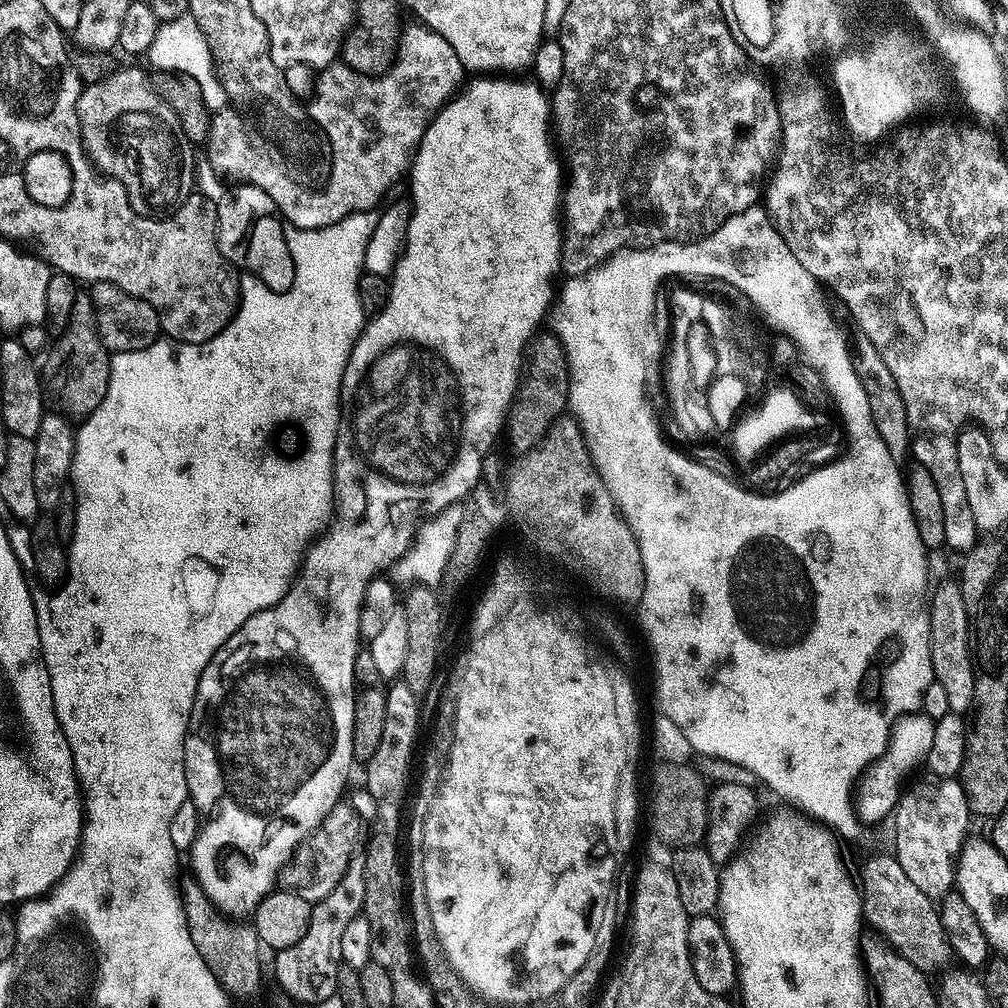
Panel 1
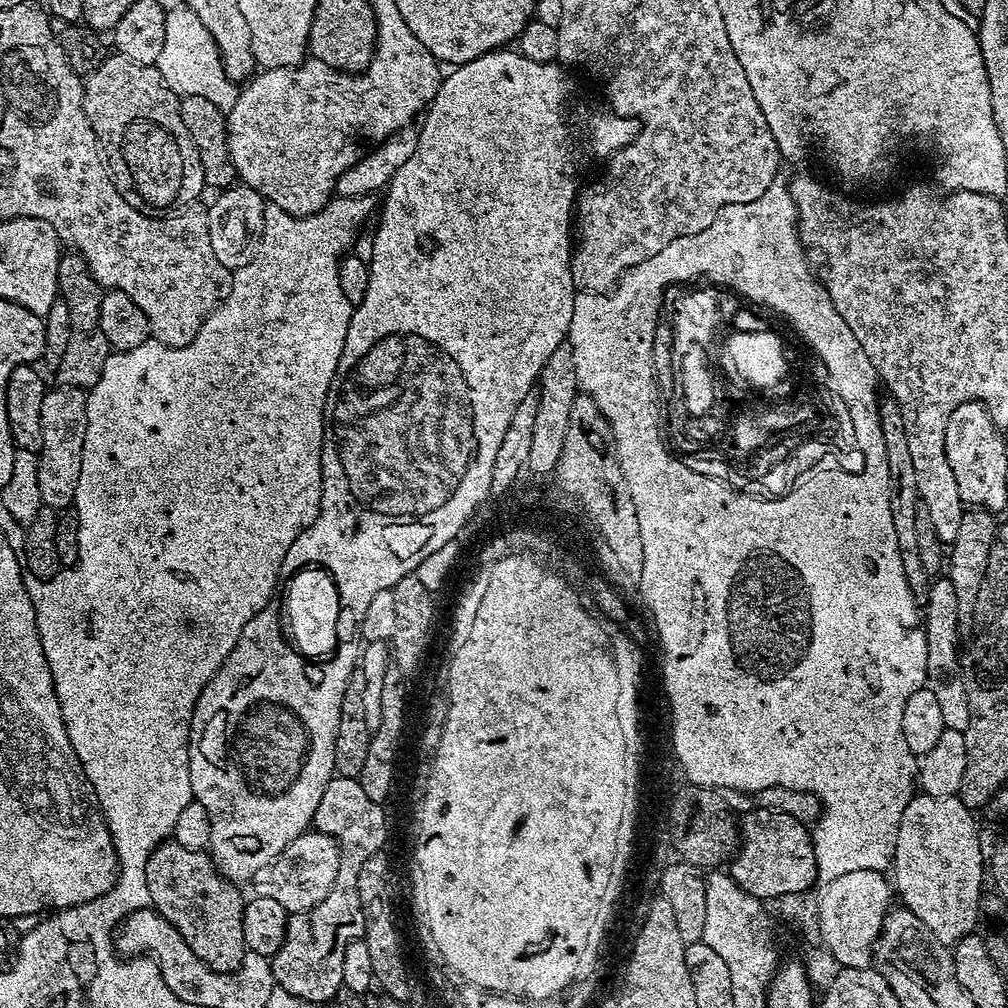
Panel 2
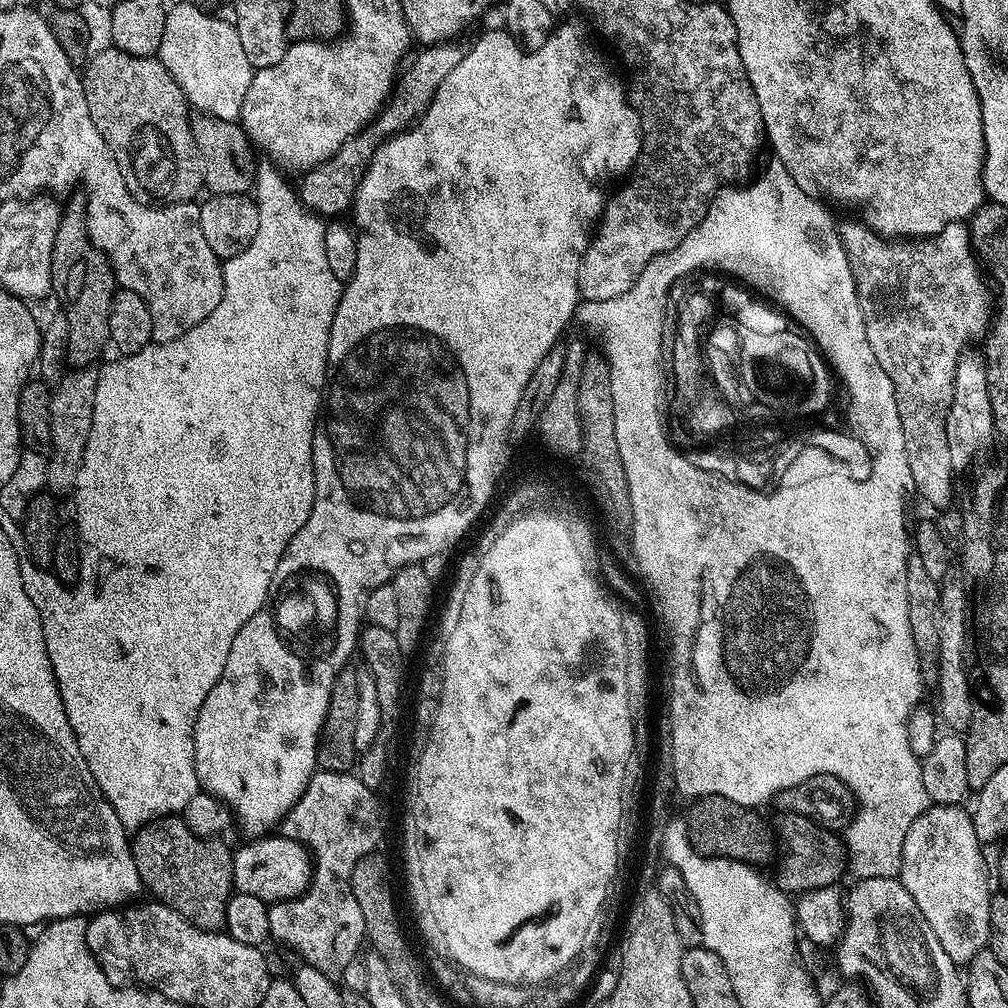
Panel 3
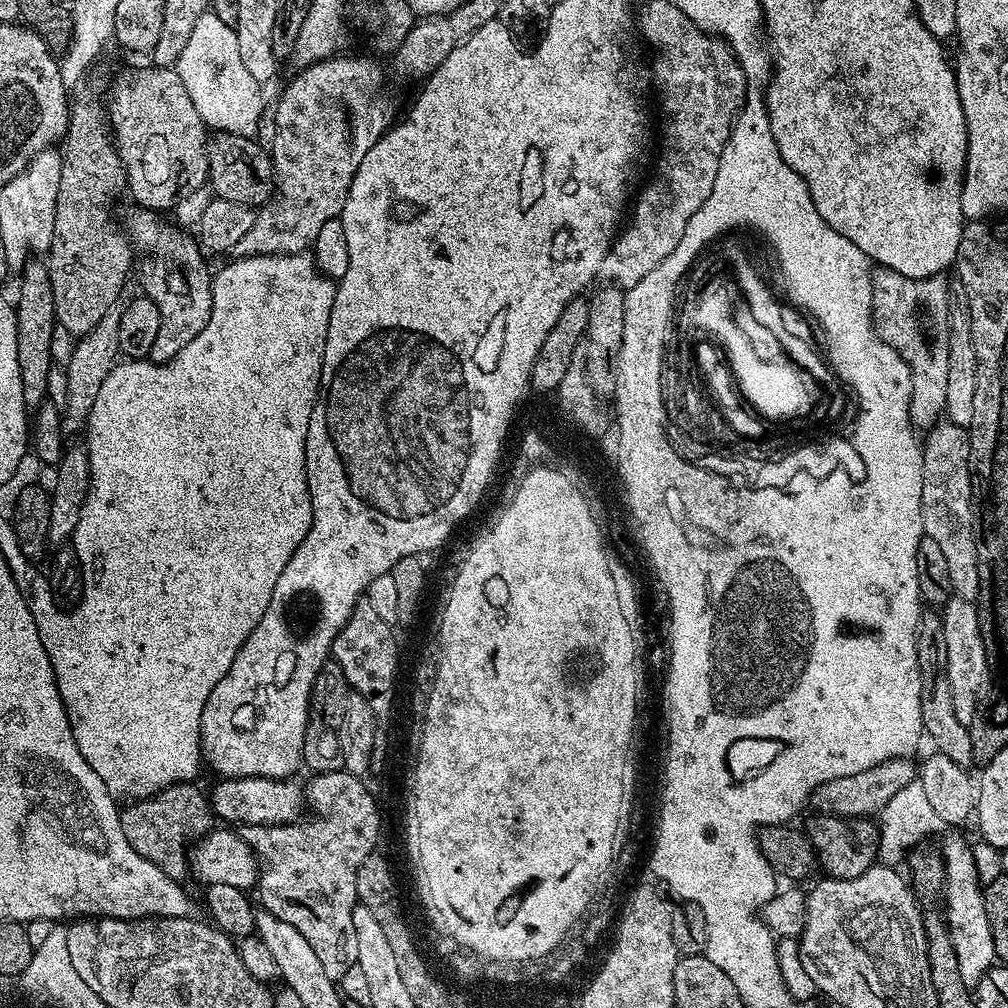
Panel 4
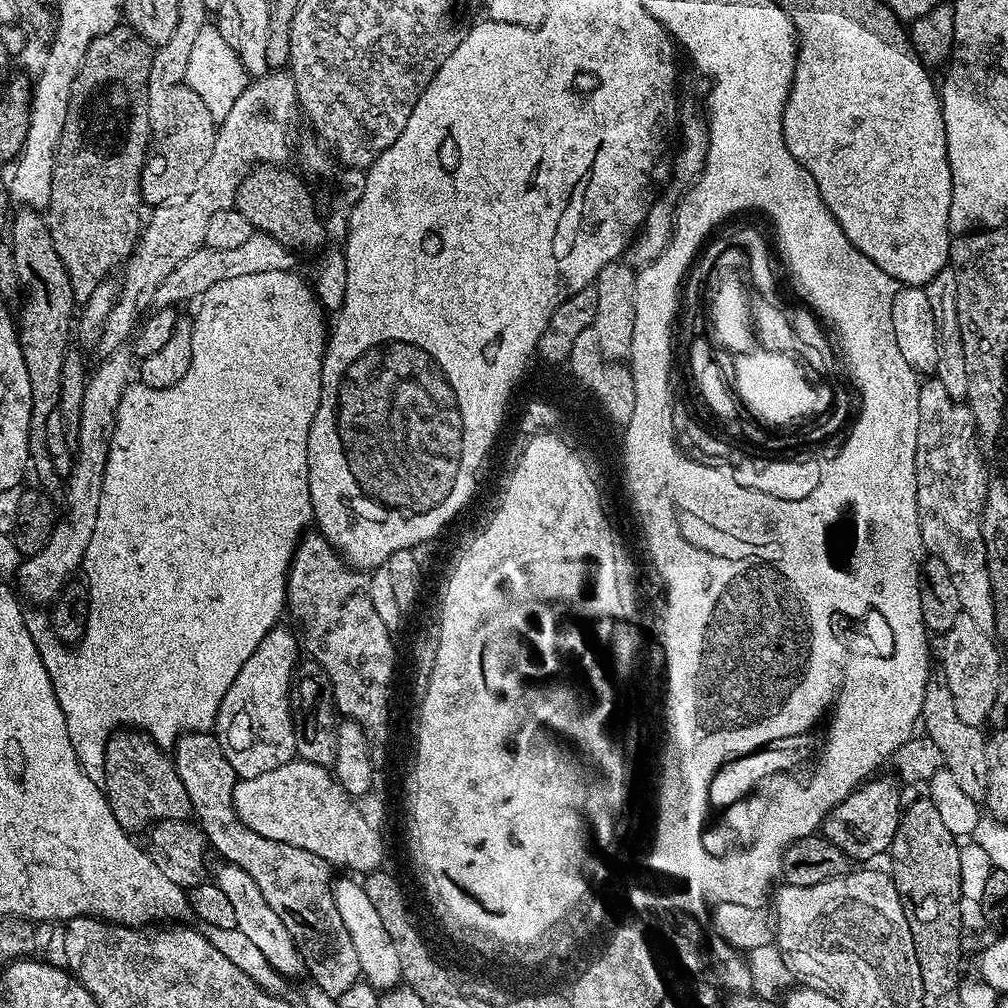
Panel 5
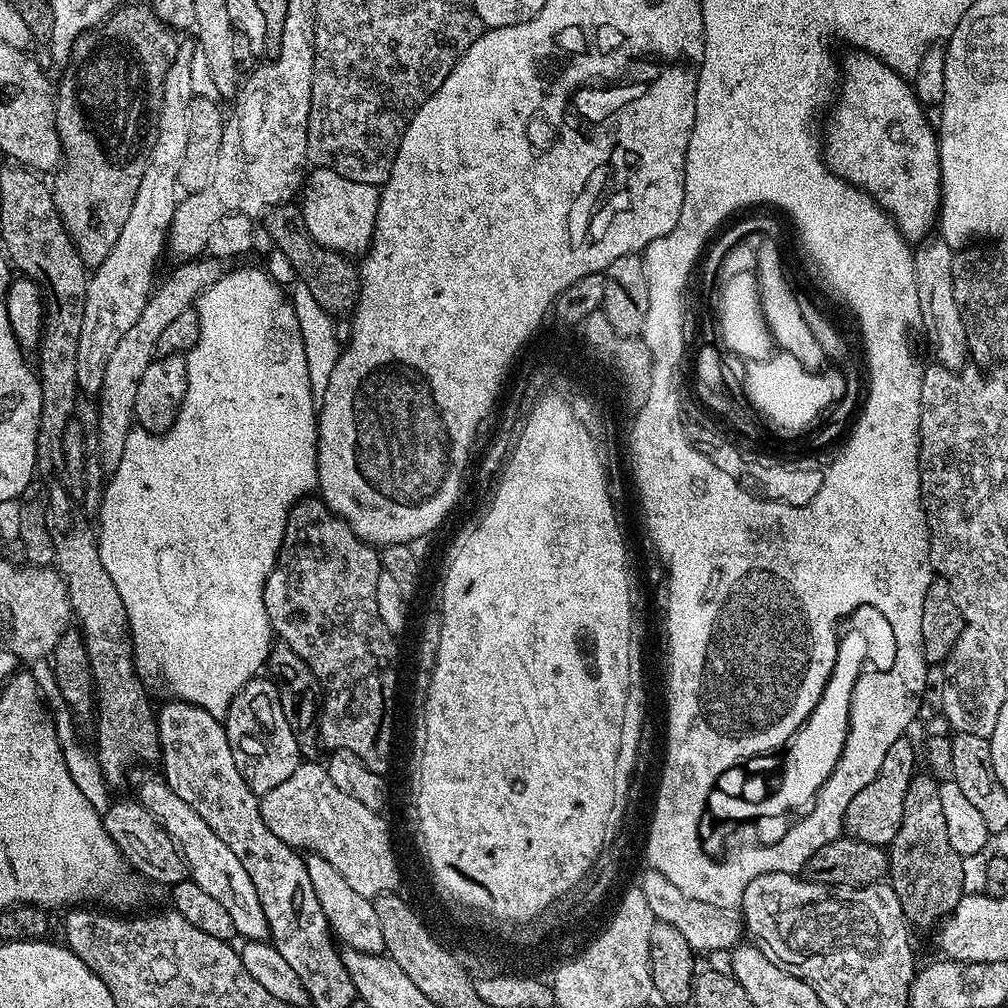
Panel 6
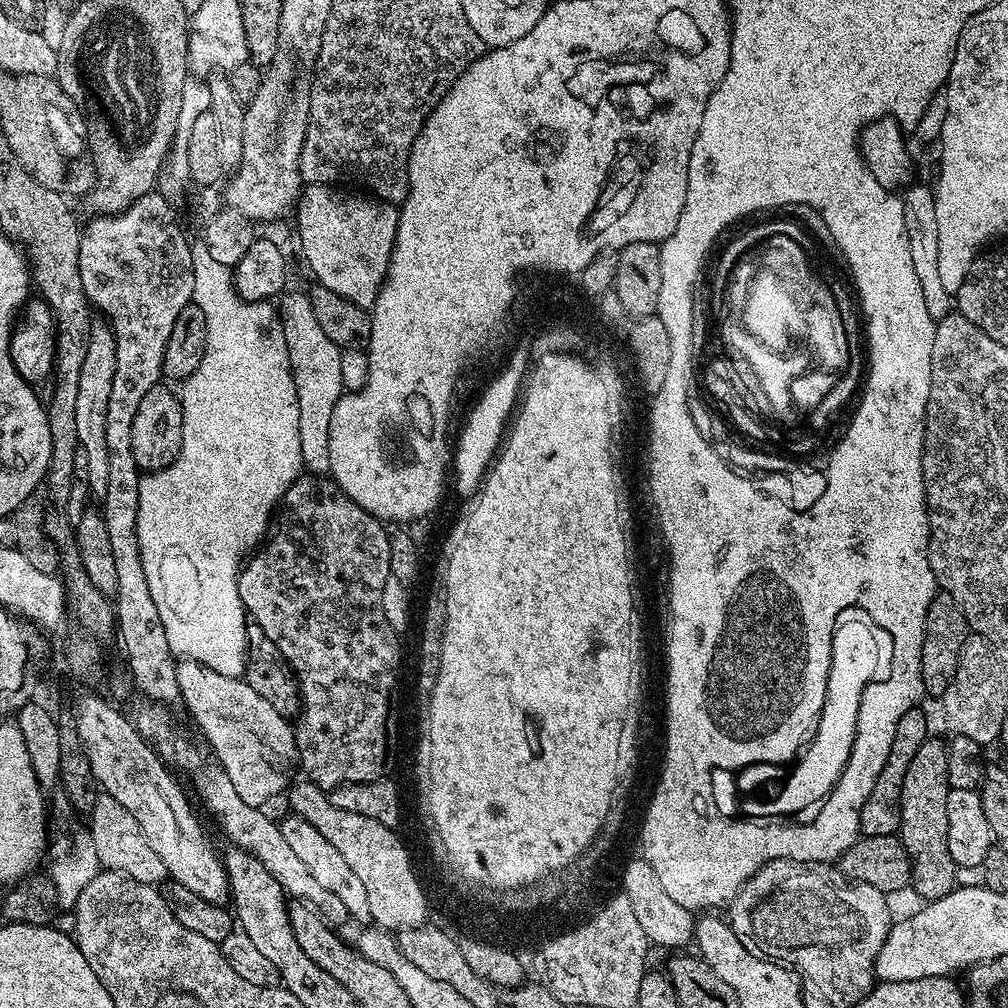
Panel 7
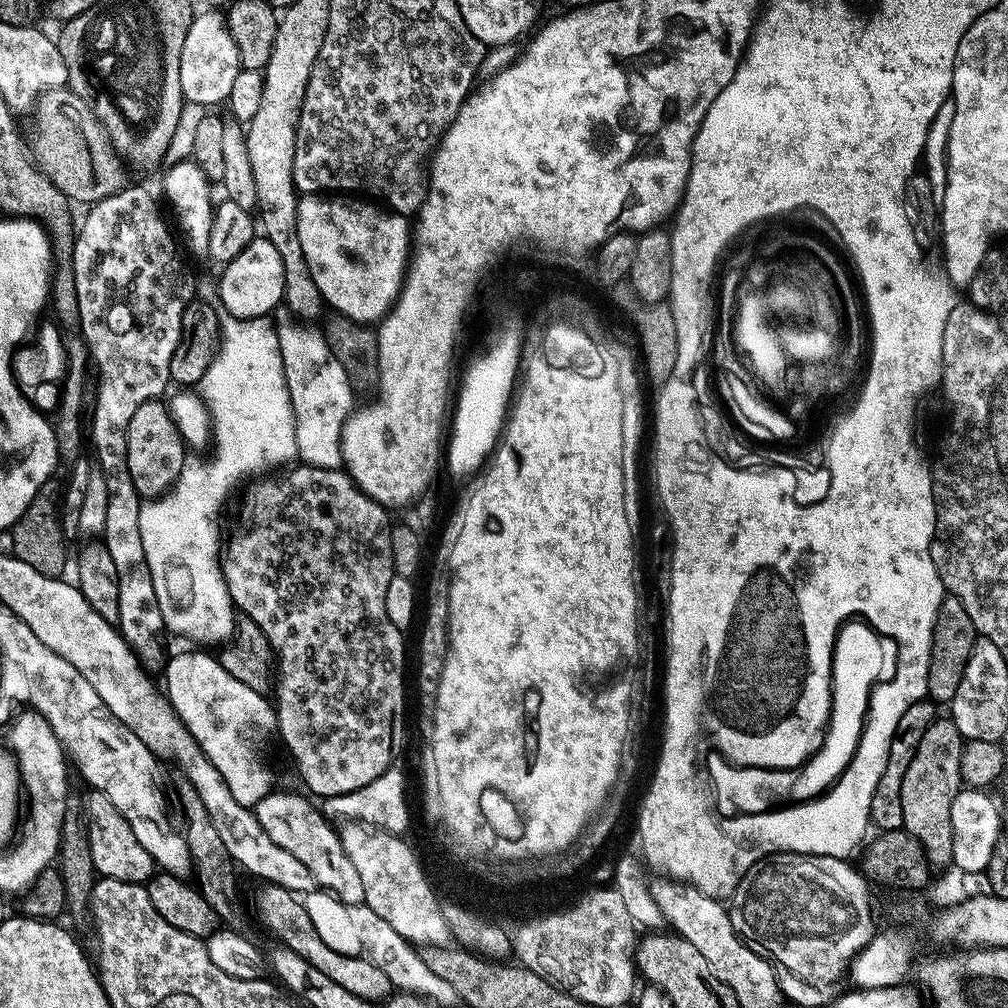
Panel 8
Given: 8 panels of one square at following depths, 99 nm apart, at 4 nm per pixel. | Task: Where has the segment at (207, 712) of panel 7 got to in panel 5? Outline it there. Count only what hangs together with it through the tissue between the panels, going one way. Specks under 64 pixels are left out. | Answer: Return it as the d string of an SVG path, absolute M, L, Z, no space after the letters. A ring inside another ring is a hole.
M277 626L262 638L258 650L250 654L246 666L238 670L238 678L226 690L216 715L214 735L237 777L266 774L266 770L274 770L296 756L290 689L297 667L296 640L290 629Z

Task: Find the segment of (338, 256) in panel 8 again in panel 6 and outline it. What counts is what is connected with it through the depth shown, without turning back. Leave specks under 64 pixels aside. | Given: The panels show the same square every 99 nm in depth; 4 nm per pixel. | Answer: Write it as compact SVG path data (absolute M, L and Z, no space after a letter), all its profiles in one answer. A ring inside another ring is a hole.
M313 167L302 185L304 201L298 204L304 228L314 242L345 258L356 258L367 251L376 225L377 202L380 188L342 178L329 168Z

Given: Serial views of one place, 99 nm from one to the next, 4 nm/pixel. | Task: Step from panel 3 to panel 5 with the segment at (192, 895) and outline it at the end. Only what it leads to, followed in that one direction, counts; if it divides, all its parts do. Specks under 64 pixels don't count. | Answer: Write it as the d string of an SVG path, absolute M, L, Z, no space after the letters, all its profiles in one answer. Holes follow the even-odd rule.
M117 730L109 736L102 775L110 810L114 810L114 818L118 818L129 834L143 833L157 820L188 820L193 815L190 794L186 794L186 786L182 786L182 778L178 778L171 755L143 732Z

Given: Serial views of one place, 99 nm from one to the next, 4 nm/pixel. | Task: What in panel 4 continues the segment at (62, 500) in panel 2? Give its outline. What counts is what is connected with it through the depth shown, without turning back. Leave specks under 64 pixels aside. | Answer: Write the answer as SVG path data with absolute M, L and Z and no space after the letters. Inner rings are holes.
M119 307L110 309L106 318L102 318L102 322L94 326L94 330L90 330L76 341L76 349L73 352L70 366L65 372L68 391L61 413L62 430L65 435L70 436L78 431L81 433L85 429L89 412L94 406L94 398L98 398L98 390L102 387L102 382L106 382L106 374L110 374L110 370L118 363L120 311Z

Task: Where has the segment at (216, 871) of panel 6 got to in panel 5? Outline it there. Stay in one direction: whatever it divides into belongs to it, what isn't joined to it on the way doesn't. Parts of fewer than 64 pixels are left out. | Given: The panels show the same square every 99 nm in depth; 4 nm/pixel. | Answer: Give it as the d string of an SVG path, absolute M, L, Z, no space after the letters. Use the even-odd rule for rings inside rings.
M224 862L221 865L214 876L214 882L222 890L222 894L230 898L230 906L234 906L235 927L257 944L258 950L262 950L262 954L270 958L270 966L274 966L274 970L278 970L283 977L293 978L292 976L300 975L303 977L306 972L304 959L296 949L290 930L286 930L286 922L282 922L282 918L278 918L274 910L270 910L270 902L262 898L258 882L254 882L254 878L250 878L250 874L246 874L246 870L242 870L237 864Z

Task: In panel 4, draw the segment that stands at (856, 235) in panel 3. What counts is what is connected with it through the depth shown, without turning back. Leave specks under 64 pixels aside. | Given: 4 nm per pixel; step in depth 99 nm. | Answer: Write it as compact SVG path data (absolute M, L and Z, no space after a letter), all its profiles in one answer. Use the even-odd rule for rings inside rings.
M877 267L872 273L872 329L890 347L901 356L912 371L912 394L908 413L912 427L917 430L929 430L939 424L945 415L946 406L946 370L948 369L948 350L943 343L928 344L920 333L920 324L916 321L916 311L920 304L932 316L947 317L948 284L943 275L931 276L928 280L906 278L890 268Z

